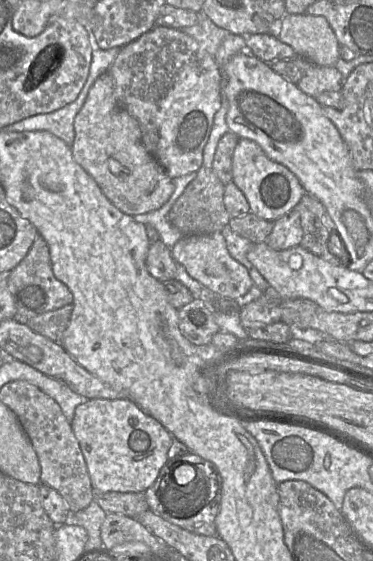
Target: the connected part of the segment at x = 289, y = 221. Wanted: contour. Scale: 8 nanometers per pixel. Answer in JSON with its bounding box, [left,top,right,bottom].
[265,209,303,250]

